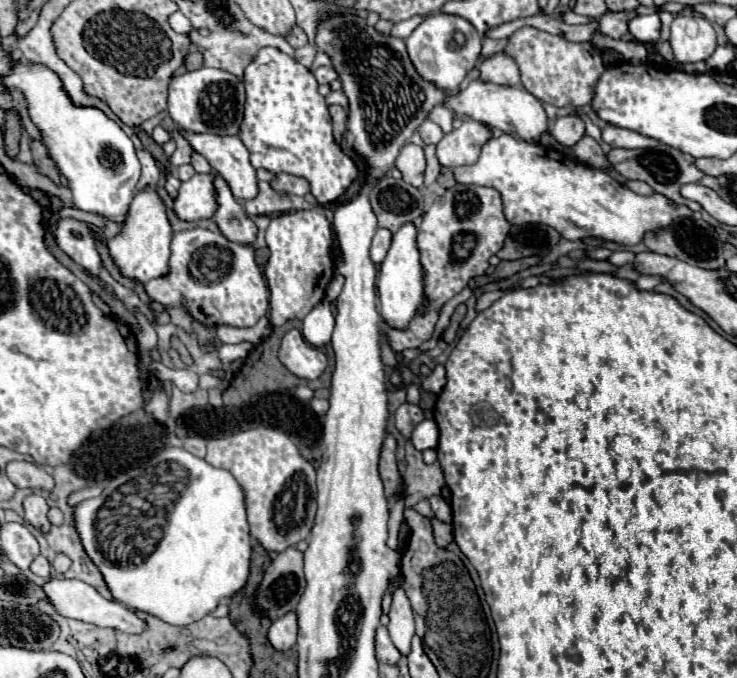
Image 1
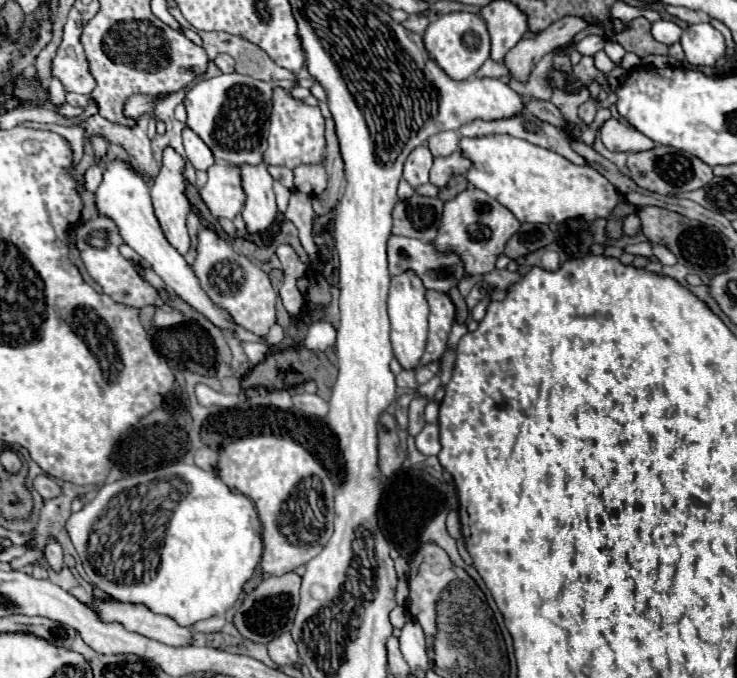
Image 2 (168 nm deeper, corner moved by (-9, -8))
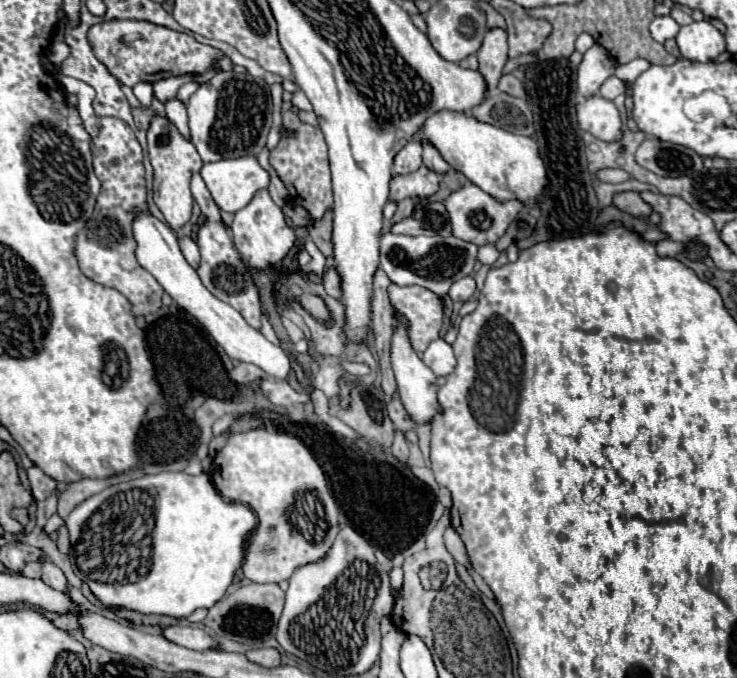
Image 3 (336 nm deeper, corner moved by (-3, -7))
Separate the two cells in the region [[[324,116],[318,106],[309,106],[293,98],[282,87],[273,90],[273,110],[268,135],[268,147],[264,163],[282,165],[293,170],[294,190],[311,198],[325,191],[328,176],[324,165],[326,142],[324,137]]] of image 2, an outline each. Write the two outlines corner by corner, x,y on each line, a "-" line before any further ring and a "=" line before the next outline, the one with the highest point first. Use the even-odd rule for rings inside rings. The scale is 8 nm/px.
275,87
264,163
294,169
298,165
324,162
326,142
323,117
318,106
306,105
301,100
293,98
289,91
=
324,162
303,164
294,167
294,190
311,198
316,198
325,191
328,185
328,176

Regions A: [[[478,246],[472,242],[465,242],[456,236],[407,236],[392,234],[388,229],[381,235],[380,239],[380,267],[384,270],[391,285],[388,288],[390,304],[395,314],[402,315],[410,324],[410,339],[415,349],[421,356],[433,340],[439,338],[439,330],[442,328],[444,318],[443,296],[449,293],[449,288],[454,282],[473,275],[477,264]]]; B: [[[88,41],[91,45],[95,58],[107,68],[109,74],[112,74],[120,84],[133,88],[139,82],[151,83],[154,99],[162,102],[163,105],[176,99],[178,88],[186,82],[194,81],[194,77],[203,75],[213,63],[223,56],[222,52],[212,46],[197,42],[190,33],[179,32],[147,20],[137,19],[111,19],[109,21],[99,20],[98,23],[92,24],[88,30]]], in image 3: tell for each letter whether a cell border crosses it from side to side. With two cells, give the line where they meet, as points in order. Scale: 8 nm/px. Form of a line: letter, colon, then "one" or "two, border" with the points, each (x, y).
A: two, border (392, 283), (401, 286), (422, 285), (440, 297)
B: two, border (194, 76), (189, 73), (166, 75), (151, 84)

